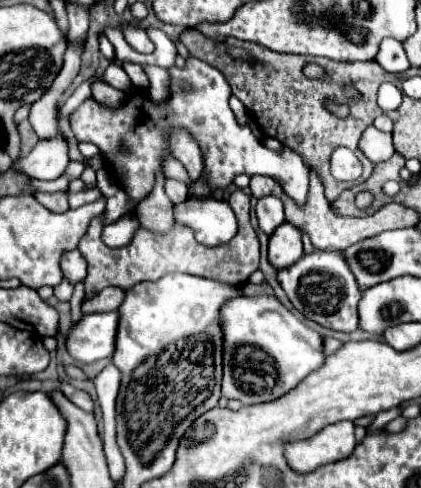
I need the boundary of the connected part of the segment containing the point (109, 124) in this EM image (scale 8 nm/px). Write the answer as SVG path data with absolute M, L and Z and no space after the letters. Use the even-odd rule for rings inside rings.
M188 56L182 68L168 68L170 74L170 94L162 102L152 102L146 94L134 94L120 106L104 106L94 98L86 98L72 114L70 128L78 142L92 142L100 148L104 158L104 166L108 176L116 180L128 198L138 206L144 198L150 196L156 176L164 172L162 164L170 152L170 134L178 128L186 128L192 138L198 142L204 170L202 178L206 180L210 192L226 190L238 174L262 174L262 176L278 176L284 192L296 200L298 206L306 204L308 186L310 186L310 168L302 162L302 158L284 148L282 154L268 150L248 126L240 126L228 106L232 96L230 84L224 74L214 66ZM182 84L188 84L190 90L182 90Z

